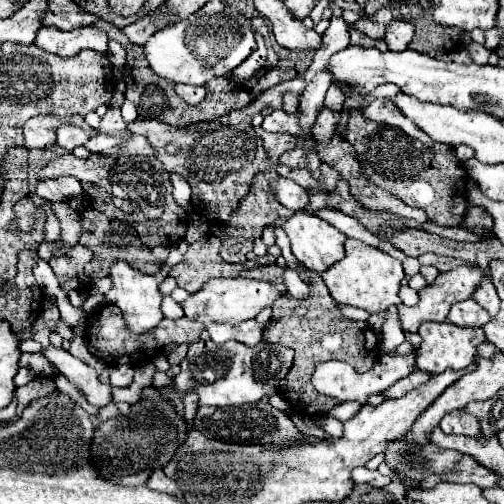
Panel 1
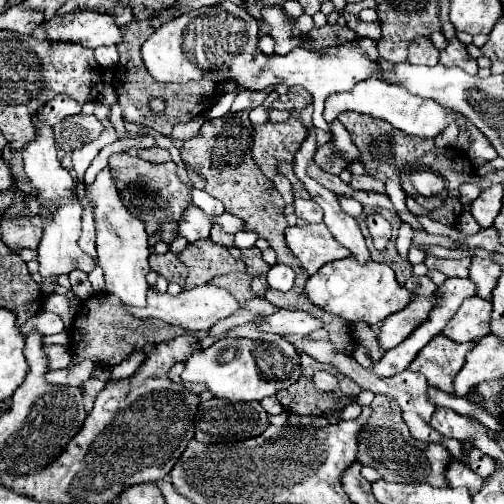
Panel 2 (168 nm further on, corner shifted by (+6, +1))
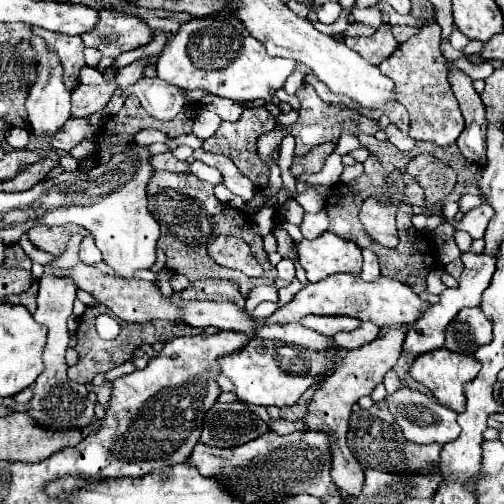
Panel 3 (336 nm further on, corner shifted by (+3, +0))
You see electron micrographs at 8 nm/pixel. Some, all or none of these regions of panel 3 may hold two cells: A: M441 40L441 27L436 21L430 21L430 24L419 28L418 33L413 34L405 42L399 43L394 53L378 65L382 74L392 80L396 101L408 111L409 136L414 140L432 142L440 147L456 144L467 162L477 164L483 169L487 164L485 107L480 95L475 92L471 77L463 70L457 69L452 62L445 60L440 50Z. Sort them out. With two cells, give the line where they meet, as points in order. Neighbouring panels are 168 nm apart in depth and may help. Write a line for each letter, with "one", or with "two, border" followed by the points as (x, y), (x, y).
A: two, border (448, 62), (446, 65), (450, 87), (464, 120), (463, 129), (455, 143)

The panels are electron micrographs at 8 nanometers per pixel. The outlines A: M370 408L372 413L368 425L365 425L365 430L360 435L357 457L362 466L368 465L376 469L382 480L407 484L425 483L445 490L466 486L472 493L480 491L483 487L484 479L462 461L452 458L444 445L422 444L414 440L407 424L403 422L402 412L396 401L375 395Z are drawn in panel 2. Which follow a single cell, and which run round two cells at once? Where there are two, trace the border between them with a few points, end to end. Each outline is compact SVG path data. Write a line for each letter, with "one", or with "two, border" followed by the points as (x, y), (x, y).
A: two, border (452, 458), (445, 472), (448, 488)

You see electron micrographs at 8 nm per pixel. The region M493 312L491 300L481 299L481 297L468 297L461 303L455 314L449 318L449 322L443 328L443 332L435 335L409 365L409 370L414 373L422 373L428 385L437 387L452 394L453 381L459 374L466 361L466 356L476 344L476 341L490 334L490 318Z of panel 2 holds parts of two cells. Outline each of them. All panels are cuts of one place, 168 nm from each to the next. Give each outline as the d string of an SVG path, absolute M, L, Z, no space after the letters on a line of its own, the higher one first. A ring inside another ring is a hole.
M468 297L443 328L443 334L452 341L465 343L478 341L490 334L490 318L493 312L491 300Z
M442 332L438 333L419 351L408 369L422 373L428 385L452 394L455 376L463 368L467 353L475 344L475 341L457 343Z

